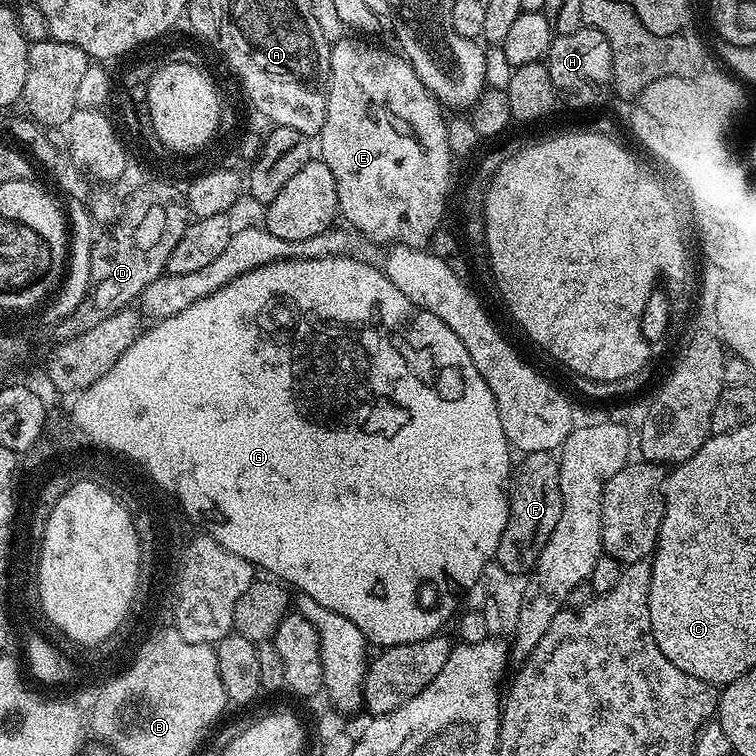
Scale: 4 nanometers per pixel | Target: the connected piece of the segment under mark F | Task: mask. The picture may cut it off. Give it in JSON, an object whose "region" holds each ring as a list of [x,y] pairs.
{"region":[[[529,452],[515,465],[510,477],[508,521],[498,542],[495,563],[510,574],[528,574],[538,562],[543,547],[550,539],[562,513],[562,494],[559,492],[559,462],[551,452]]]}

